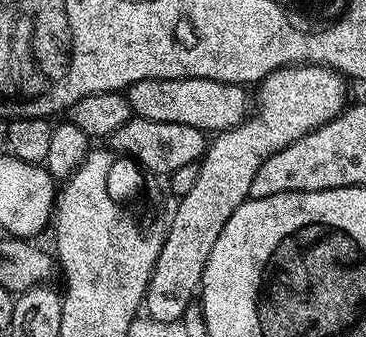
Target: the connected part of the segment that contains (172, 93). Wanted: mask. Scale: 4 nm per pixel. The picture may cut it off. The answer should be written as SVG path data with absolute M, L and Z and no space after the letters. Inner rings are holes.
M181 77L180 79L140 79L125 90L133 116L143 121L180 123L203 131L233 129L247 116L247 90L241 85L226 85L203 77Z

